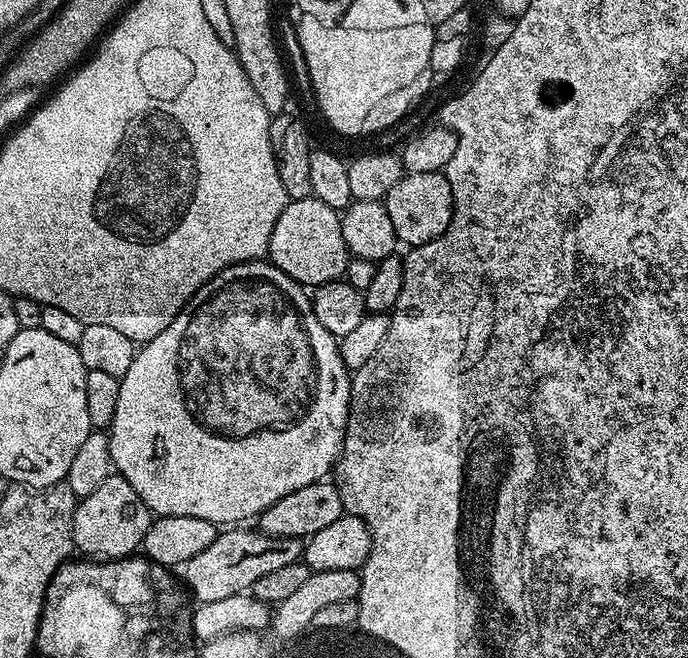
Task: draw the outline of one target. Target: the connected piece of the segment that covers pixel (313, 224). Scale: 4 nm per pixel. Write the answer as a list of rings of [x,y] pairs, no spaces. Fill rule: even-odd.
[[[313,195],[305,200],[289,200],[274,226],[274,234],[270,234],[267,259],[276,264],[278,270],[290,274],[290,278],[305,286],[315,286],[341,279],[348,265],[350,253],[346,246],[346,238],[342,238],[340,217],[341,213],[337,209],[326,206],[326,202],[316,199]]]

